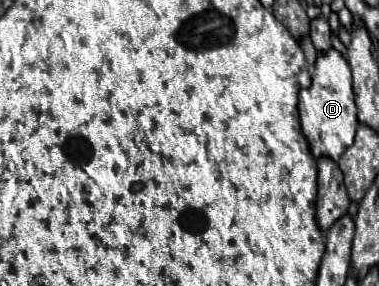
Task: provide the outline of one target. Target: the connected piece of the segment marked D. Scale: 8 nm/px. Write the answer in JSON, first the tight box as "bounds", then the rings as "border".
{"bounds":[299,48,359,160],"border":[[[331,48],[327,52],[317,54],[311,74],[311,86],[299,92],[299,116],[303,134],[309,140],[315,158],[329,156],[333,160],[339,160],[345,148],[351,146],[359,128],[359,120],[351,88],[351,68],[349,62],[341,56],[341,52]]]}

